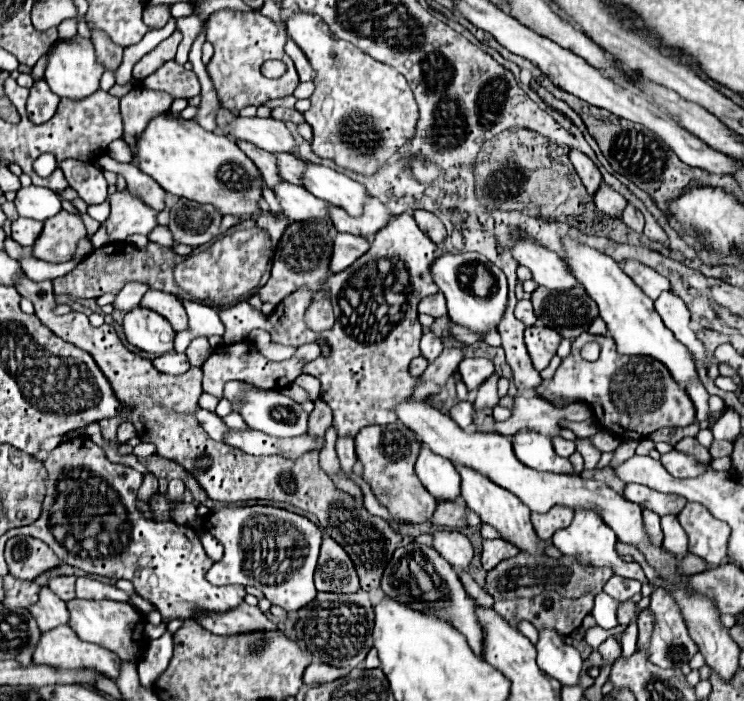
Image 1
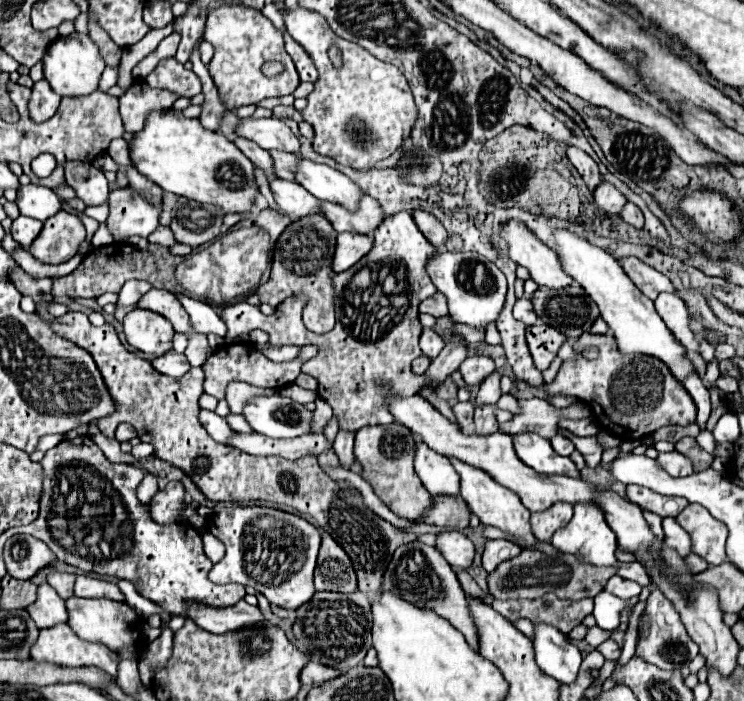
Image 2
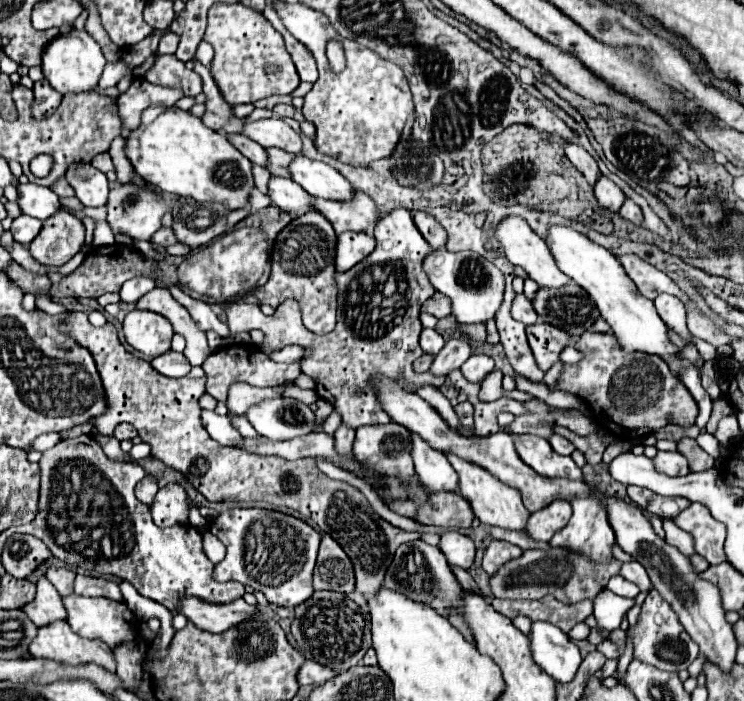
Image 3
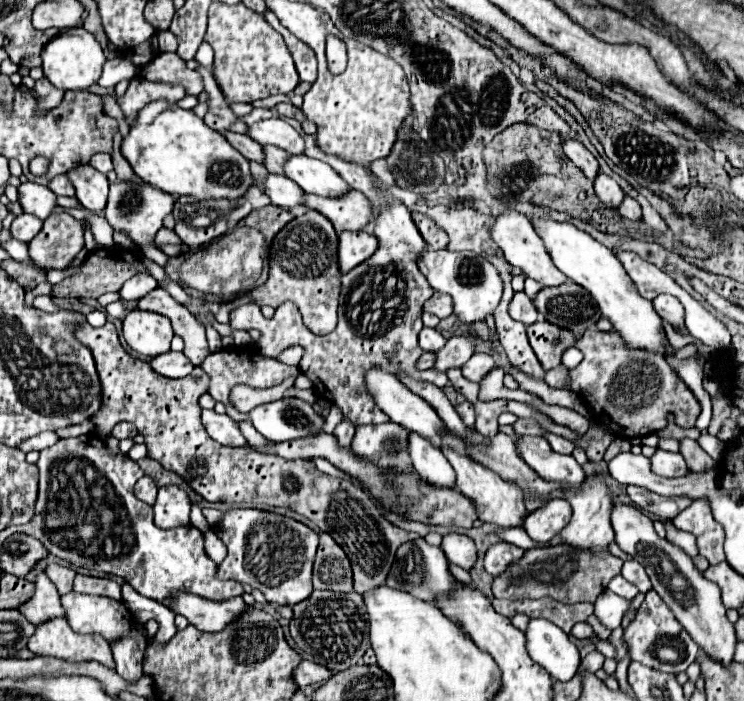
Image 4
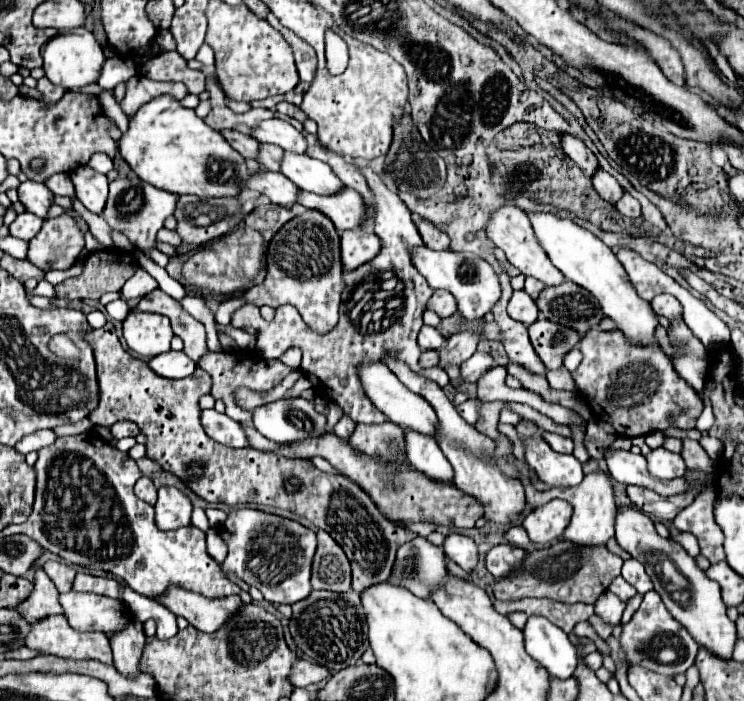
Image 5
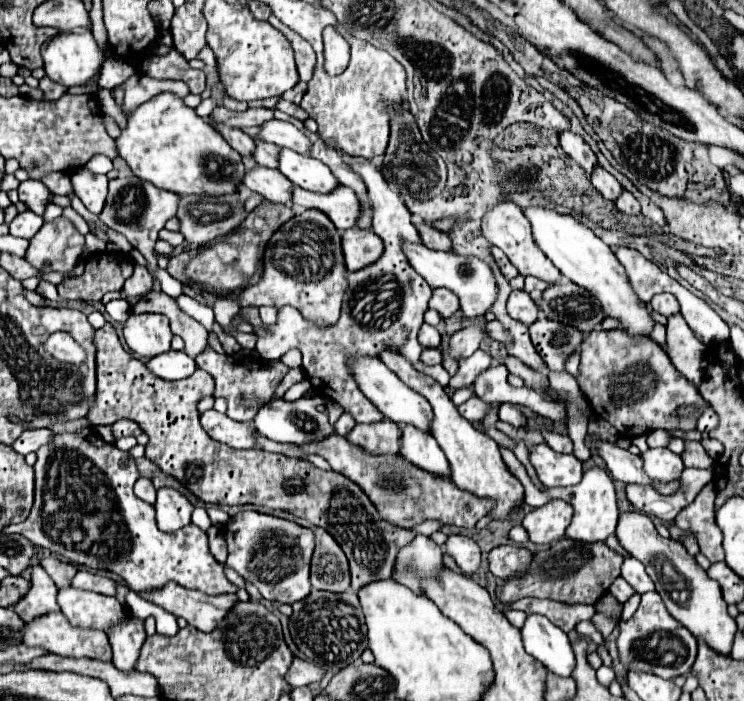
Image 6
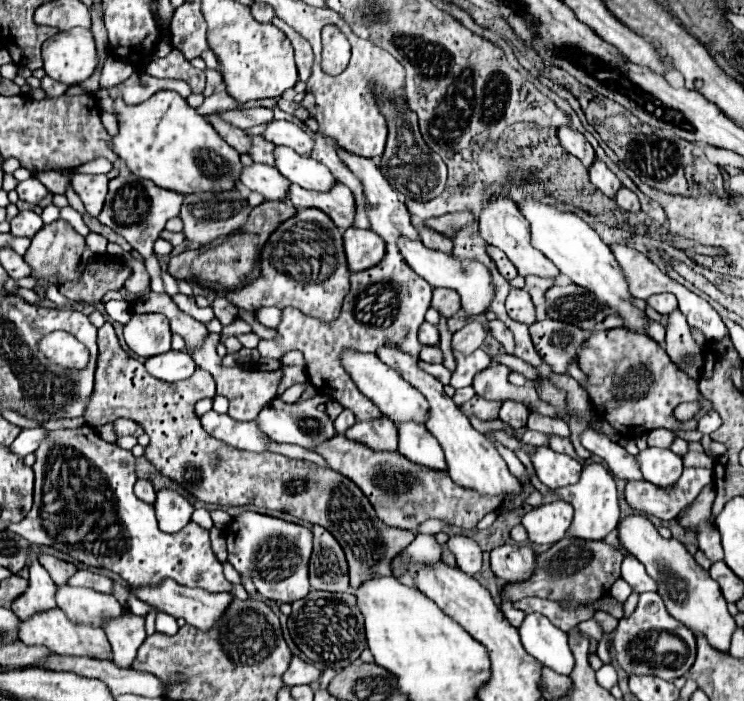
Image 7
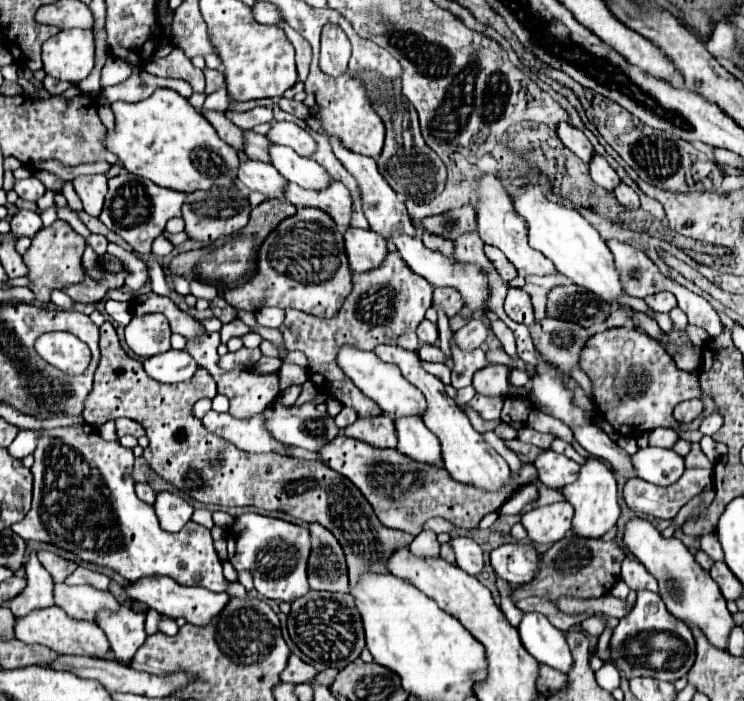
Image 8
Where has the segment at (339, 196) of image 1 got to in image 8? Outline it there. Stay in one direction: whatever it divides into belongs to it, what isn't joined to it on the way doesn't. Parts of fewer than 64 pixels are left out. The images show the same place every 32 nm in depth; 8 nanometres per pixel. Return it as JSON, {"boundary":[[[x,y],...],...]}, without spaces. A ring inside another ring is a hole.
{"boundary":[[[270,144],[270,162],[282,174],[284,180],[294,182],[302,188],[324,188],[330,182],[328,172],[310,158],[298,156],[288,146]]]}

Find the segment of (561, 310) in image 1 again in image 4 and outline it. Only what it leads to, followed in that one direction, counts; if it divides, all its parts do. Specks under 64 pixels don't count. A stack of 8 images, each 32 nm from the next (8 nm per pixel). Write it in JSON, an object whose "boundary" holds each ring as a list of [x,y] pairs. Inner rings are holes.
{"boundary":[[[566,282],[562,288],[542,288],[534,304],[546,322],[568,328],[576,336],[582,336],[602,318],[594,298],[574,282]]]}

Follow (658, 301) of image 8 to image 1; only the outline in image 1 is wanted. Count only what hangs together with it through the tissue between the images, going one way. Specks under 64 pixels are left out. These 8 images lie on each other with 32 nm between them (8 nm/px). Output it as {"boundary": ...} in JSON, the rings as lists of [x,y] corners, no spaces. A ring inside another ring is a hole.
{"boundary":[[[662,292],[658,296],[656,312],[662,316],[666,328],[674,332],[674,336],[703,362],[705,369],[708,371],[711,363],[705,357],[705,349],[702,348],[702,342],[696,338],[696,334],[690,330],[690,312],[684,304],[682,298],[678,298],[674,292]]]}

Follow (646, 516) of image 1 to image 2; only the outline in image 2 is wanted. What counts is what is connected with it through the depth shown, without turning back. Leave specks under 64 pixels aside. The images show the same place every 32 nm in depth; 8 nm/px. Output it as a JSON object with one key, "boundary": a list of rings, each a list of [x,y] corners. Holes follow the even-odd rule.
{"boundary":[[[644,510],[643,516],[648,522],[648,525],[650,526],[650,529],[652,530],[652,533],[659,539],[664,539],[664,532],[662,529],[662,518],[658,516],[657,514],[654,514],[650,511]]]}

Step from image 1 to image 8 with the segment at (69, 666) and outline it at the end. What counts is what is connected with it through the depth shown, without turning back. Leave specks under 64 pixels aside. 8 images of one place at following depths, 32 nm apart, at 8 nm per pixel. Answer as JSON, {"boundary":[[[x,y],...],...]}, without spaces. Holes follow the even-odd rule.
{"boundary":[[[50,606],[50,608],[38,608],[26,616],[16,618],[14,634],[18,640],[26,644],[42,644],[52,648],[58,654],[70,654],[70,656],[92,656],[92,658],[104,658],[108,654],[108,640],[106,634],[94,624],[86,620],[74,620],[70,618],[62,608]]]}

